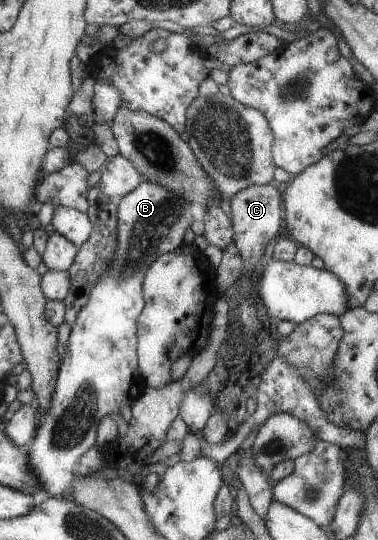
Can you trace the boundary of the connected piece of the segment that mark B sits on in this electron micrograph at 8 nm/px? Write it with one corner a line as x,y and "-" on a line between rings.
144,179
133,191
118,199
118,242
114,264
108,274
104,274
96,286
88,302
76,316
69,339
65,345
65,356
61,360
54,394
48,410
44,412
38,423
34,438
24,446
27,462
32,466
32,474
38,484
44,488
45,495
60,497
64,492
72,493
72,480
80,457
96,444
97,428
104,416
112,416
122,412
125,406
131,407
134,401
145,392
147,384
140,374
137,353
138,316
146,306
143,284
146,270
161,254
172,252
183,243
184,234
194,221
192,204
184,198
172,194
164,186

